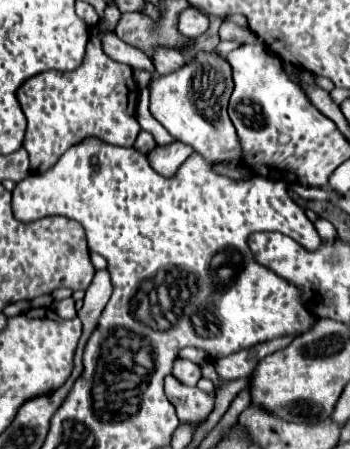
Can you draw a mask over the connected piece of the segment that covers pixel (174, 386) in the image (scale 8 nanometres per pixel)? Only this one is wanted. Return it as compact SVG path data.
M167 376L165 394L167 394L169 402L177 408L177 416L179 416L181 424L189 424L193 428L199 426L201 422L205 422L207 416L215 410L217 390L207 394L207 392L201 392L197 386L189 388L189 386L183 386L177 378Z

